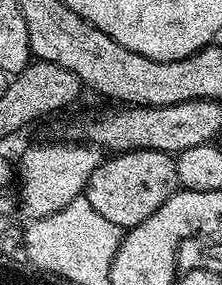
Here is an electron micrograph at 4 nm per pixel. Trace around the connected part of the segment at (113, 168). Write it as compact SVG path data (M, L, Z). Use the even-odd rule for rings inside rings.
M136 150L108 155L97 170L93 170L85 197L98 214L126 230L145 222L145 218L149 218L149 214L153 214L153 210L165 203L178 188L179 179L172 153Z

